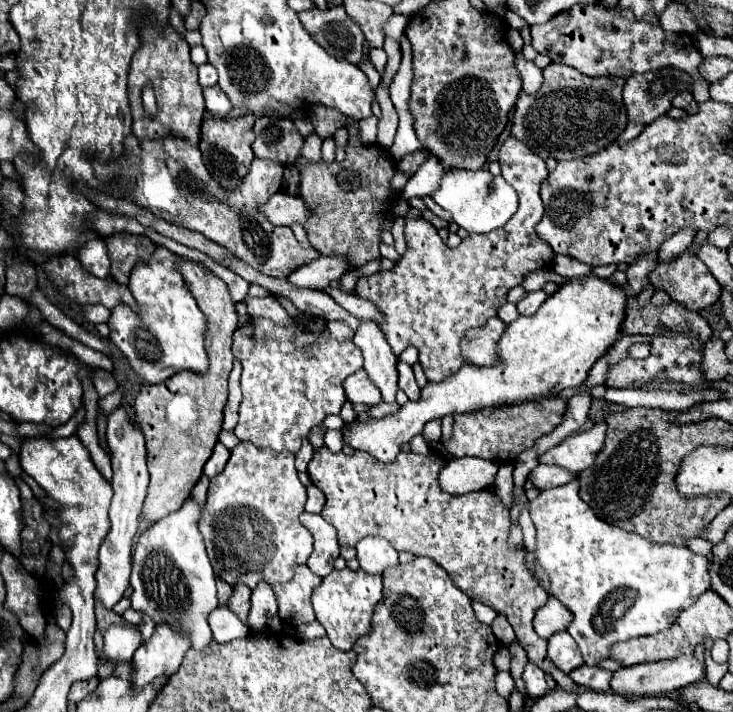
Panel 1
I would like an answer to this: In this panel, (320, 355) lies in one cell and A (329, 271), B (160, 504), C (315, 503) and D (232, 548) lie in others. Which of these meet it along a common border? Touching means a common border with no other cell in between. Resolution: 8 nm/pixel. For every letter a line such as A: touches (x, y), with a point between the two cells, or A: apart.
A: apart
B: touches (232, 343)
C: apart
D: touches (267, 447)

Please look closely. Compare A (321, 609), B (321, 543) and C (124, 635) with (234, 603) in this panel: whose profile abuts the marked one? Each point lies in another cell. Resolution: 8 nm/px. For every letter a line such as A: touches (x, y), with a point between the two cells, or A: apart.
A: apart
B: apart
C: apart

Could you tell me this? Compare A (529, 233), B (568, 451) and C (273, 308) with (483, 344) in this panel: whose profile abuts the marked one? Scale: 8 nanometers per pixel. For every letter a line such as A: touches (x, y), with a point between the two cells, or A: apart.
A: touches (464, 333)
B: apart
C: apart

